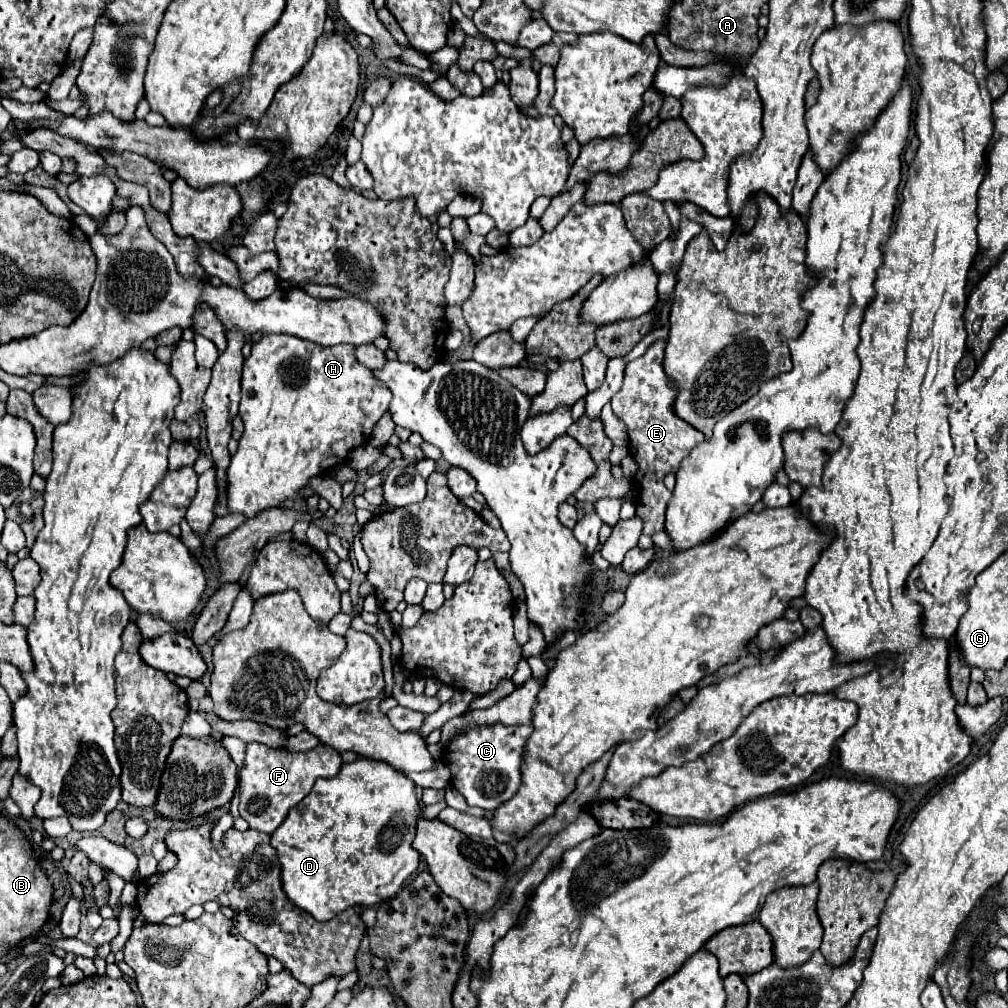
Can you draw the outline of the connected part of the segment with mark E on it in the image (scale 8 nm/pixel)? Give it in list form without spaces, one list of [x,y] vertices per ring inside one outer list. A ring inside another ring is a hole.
[[[659,339],[651,343],[639,359],[633,359],[625,369],[625,381],[621,391],[615,393],[611,399],[613,413],[629,427],[629,451],[639,465],[639,471],[635,475],[635,485],[639,485],[641,491],[637,515],[645,521],[645,535],[663,531],[663,519],[667,511],[665,507],[671,499],[671,491],[665,489],[663,477],[667,473],[675,473],[679,469],[679,463],[691,453],[691,449],[705,439],[703,433],[699,433],[687,421],[679,419],[675,413],[673,403],[677,399],[677,389],[675,383],[669,383],[669,377],[663,371],[665,347],[667,341]]]

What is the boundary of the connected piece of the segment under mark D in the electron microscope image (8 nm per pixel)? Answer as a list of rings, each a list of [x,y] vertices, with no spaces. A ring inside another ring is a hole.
[[[359,757],[353,763],[343,763],[333,779],[317,779],[313,791],[301,805],[289,811],[287,819],[271,835],[271,845],[277,849],[283,867],[281,877],[287,899],[315,915],[317,921],[329,921],[351,905],[375,905],[383,899],[391,899],[419,867],[421,855],[411,845],[419,813],[417,785],[389,763]]]

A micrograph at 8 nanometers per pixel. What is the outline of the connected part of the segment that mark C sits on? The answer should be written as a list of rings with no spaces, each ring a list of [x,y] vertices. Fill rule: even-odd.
[[[531,725],[513,727],[479,727],[457,735],[443,753],[445,763],[453,773],[453,787],[463,793],[469,805],[477,805],[485,811],[495,811],[499,805],[509,801],[521,787],[521,767],[525,761],[525,743],[531,735]]]

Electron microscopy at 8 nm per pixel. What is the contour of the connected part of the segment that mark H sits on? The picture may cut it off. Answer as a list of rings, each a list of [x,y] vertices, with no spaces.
[[[263,335],[263,339],[259,343],[253,345],[249,359],[243,365],[243,379],[241,379],[241,403],[239,403],[239,417],[245,423],[245,431],[243,437],[239,441],[239,449],[237,453],[231,457],[231,465],[227,469],[227,481],[229,481],[229,509],[231,513],[245,513],[247,517],[257,515],[259,511],[267,509],[267,507],[291,507],[291,509],[301,509],[305,511],[299,503],[293,503],[293,499],[299,499],[299,489],[305,487],[305,483],[315,477],[315,475],[325,475],[333,465],[339,465],[345,461],[349,449],[359,447],[363,443],[369,441],[369,435],[375,427],[375,423],[381,419],[381,415],[387,411],[389,403],[391,403],[391,391],[387,391],[387,387],[383,387],[383,383],[379,383],[375,379],[375,375],[363,367],[357,359],[355,359],[355,349],[351,345],[335,345],[335,347],[315,347],[315,343],[307,343],[305,339],[291,339],[291,335]]]

